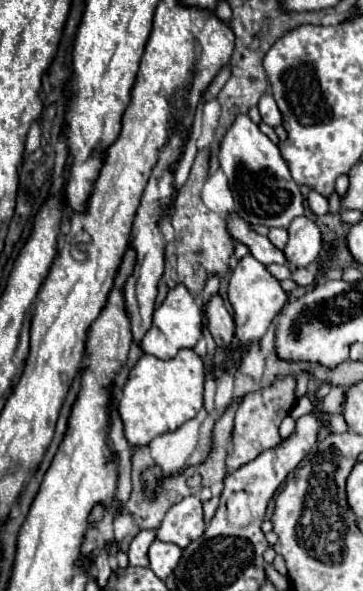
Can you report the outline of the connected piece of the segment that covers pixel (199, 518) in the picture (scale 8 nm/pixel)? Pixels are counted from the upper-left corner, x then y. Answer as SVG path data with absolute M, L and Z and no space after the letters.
M187 497L179 503L175 503L167 515L163 517L161 527L157 529L157 537L161 541L169 541L185 549L191 541L195 541L199 535L203 535L205 523L203 523L203 503L199 497Z

